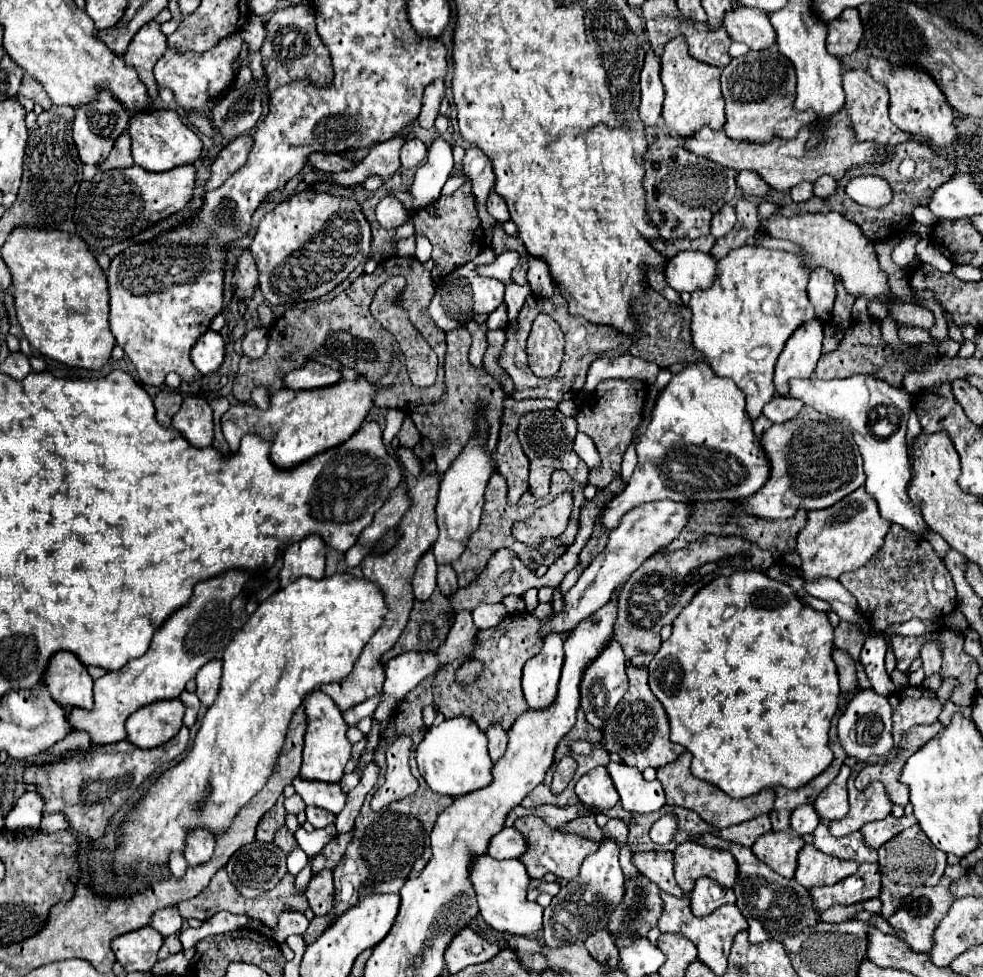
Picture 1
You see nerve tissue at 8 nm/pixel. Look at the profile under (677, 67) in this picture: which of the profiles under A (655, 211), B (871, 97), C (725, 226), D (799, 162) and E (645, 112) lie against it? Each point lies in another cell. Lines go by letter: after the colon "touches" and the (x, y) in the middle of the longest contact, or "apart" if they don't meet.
A: touches (668, 132)
B: apart
C: apart
D: touches (699, 130)
E: touches (663, 89)

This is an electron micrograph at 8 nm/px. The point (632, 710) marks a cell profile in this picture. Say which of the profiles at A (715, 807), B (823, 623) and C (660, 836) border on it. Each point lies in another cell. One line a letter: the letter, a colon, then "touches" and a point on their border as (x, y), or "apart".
A: touches (672, 761)
B: touches (664, 712)
C: apart

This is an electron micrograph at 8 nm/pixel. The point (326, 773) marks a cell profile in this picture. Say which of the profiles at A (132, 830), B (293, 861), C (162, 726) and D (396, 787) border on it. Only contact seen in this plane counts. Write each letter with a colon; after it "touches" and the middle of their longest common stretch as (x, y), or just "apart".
A: touches (307, 694)
B: apart
C: apart
D: apart

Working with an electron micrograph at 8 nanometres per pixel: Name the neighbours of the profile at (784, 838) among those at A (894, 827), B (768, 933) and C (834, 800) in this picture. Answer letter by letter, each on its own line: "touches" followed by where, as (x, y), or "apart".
A: apart
B: touches (768, 866)
C: apart

